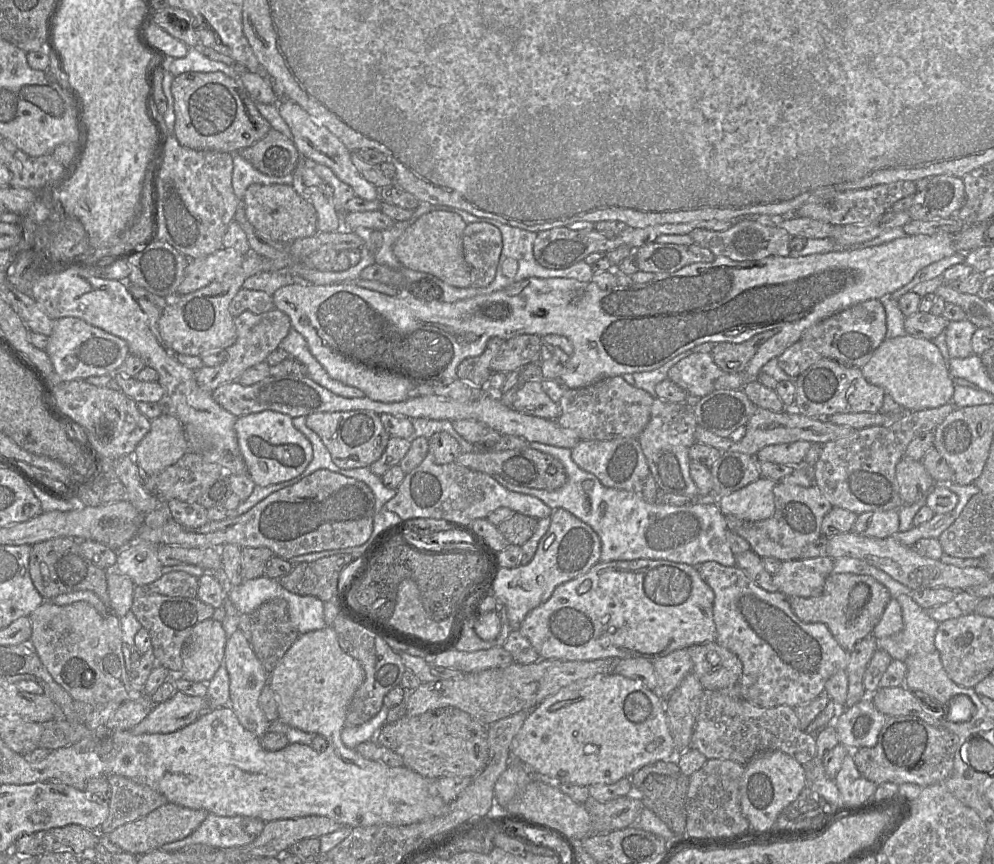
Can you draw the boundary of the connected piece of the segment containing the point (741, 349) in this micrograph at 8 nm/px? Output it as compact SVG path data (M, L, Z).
M768 330L754 335L743 343L723 342L714 344L710 354L715 364L724 373L744 373L760 344L775 333L775 330Z

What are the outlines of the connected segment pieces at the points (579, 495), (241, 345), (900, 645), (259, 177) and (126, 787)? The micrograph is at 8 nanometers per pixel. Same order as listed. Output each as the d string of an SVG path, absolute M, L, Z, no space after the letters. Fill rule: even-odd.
M528 442L528 447L550 454L564 465L568 479L561 488L554 491L539 490L515 486L498 475L492 477L509 491L534 496L552 510L563 508L588 524L600 538L601 562L652 559L668 560L691 566L697 566L708 561L714 561L726 567L736 566L736 555L732 553L727 540L726 520L717 504L690 502L682 506L673 506L661 501L648 503L630 491L604 486L595 475L584 471L572 460L571 449L539 442Z
M277 308L261 314L245 311L234 318L234 325L237 339L226 349L226 360L213 367L203 366L194 370L197 384L205 391L212 392L222 384L238 381L248 368L266 361L268 355L280 346L292 328L290 318Z
M901 594L895 600L901 608L903 629L896 635L876 639L878 650L884 650L893 659L903 662L911 655L934 652L934 638L939 623L910 594Z
M231 153L233 158L232 186L236 197L242 201L246 189L252 184L292 185L293 173L284 177L268 176L257 170L239 153Z
M109 775L106 779L111 796L107 819L98 830L101 834L110 834L116 828L140 819L168 803L162 793L141 782L120 775Z

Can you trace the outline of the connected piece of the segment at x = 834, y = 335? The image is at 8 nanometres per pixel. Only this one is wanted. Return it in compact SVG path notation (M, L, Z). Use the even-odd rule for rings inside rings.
M880 300L860 302L806 329L800 340L823 358L861 368L886 338L886 312Z

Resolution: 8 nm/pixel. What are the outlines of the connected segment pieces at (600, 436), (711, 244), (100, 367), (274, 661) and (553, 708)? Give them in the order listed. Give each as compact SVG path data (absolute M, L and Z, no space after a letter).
M621 376L608 377L586 387L565 391L558 402L561 413L556 421L562 427L575 431L581 440L606 441L624 437L638 438L650 420L654 398L648 392L630 385Z
M745 218L724 231L695 229L689 236L694 244L710 250L716 257L727 257L734 261L761 260L769 256L789 256L792 236L776 225L776 220Z
M76 317L54 321L54 329L45 348L55 372L63 381L113 374L129 355L127 342Z
M284 599L265 601L249 617L251 646L270 674L300 634L290 620L288 604Z
M597 674L581 679L547 697L529 711L523 726L512 740L510 750L513 760L553 783L568 782L586 787L616 783L624 777L631 777L646 765L675 757L665 701L641 681L619 674Z

